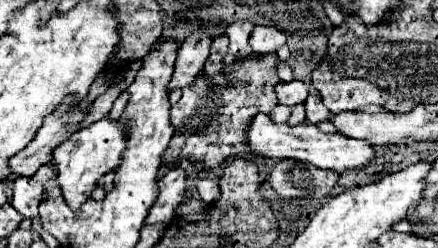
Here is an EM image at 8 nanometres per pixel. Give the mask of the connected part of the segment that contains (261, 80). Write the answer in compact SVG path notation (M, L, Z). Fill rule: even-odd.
M275 53L267 55L251 55L251 57L241 57L237 59L235 65L225 65L223 73L231 81L229 85L215 85L209 77L199 75L191 85L183 89L183 97L179 103L173 105L171 109L171 127L175 129L169 147L163 153L163 165L177 163L177 161L191 161L197 165L199 171L205 169L215 169L223 161L233 159L235 155L255 155L255 151L247 143L247 125L253 121L257 113L271 113L271 109L277 105L277 95L275 95L275 85L280 82L277 76L277 65L281 59Z

